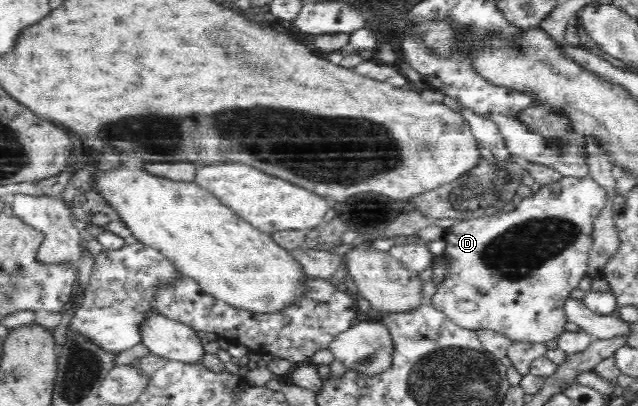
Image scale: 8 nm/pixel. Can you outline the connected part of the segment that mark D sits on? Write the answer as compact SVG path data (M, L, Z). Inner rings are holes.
M590 175L586 177L566 177L562 176L560 179L549 183L548 185L541 185L540 189L532 195L526 195L524 199L520 199L520 203L512 209L512 211L502 211L498 213L486 215L483 217L475 217L472 219L464 219L449 229L446 229L445 241L446 250L444 255L447 256L449 273L446 278L440 283L436 293L431 299L431 305L446 314L448 319L451 319L456 325L464 329L491 329L496 333L503 333L517 341L531 341L544 343L547 340L555 339L560 332L564 330L563 326L566 323L566 316L564 313L564 305L569 298L569 293L578 287L578 283L587 275L589 267L589 253L592 247L593 227L595 221L606 211L609 205L609 198L607 192L596 183Z

